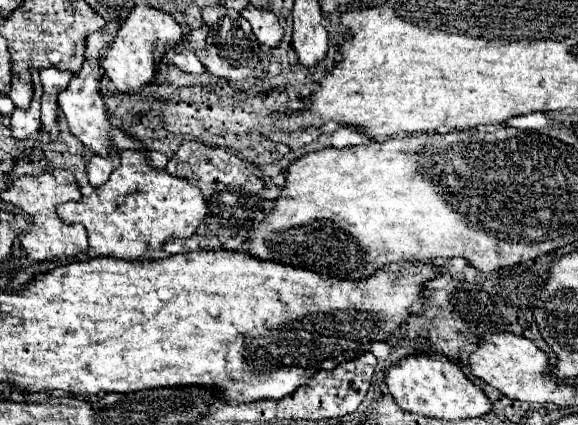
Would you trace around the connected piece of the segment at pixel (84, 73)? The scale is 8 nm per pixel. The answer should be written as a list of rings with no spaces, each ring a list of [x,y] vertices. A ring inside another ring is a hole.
[[[106,22],[105,28],[91,34],[87,40],[86,46],[86,62],[82,64],[82,70],[78,74],[72,76],[68,88],[64,92],[60,92],[58,96],[58,108],[64,112],[66,122],[70,132],[86,146],[90,148],[94,154],[98,156],[108,156],[110,154],[110,144],[116,146],[116,150],[142,150],[142,142],[130,138],[124,130],[114,128],[110,124],[108,112],[102,104],[102,96],[98,92],[98,74],[100,74],[100,64],[98,59],[102,55],[104,48],[113,40],[114,35],[108,26],[118,26],[118,22]],[[98,53],[98,54],[97,54]]]

